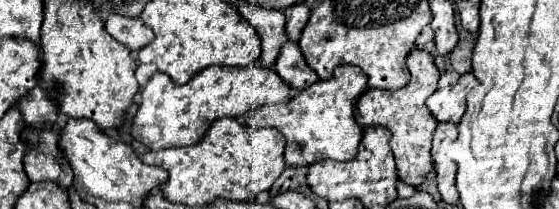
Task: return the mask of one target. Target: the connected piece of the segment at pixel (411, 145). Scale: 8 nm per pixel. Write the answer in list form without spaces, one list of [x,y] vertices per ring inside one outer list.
[[[414,49],[406,57],[406,65],[410,71],[410,81],[398,91],[382,91],[382,89],[366,89],[364,95],[358,99],[356,107],[356,121],[362,127],[382,125],[392,133],[392,153],[396,159],[398,175],[404,183],[416,187],[424,181],[428,173],[434,171],[434,163],[430,157],[430,143],[432,131],[436,129],[436,119],[432,117],[430,109],[426,107],[426,99],[438,89],[438,69],[434,59],[424,49]]]

